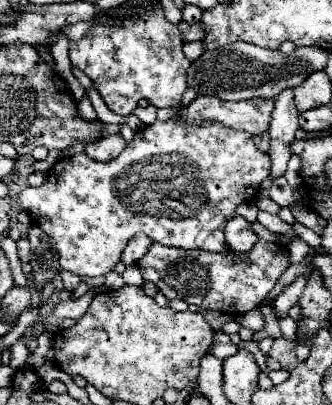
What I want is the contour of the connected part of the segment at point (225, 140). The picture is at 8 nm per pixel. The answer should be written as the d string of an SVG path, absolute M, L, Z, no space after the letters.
M167 119L167 121L155 121L151 125L143 125L135 131L133 139L127 143L127 147L111 161L93 161L91 157L87 157L85 153L77 153L73 157L63 157L59 159L52 169L48 171L49 177L41 187L27 187L21 195L19 195L19 203L21 209L27 211L33 219L33 223L37 223L47 235L51 235L55 239L55 243L59 245L59 263L65 271L71 271L75 275L81 277L101 277L107 275L109 271L113 271L113 267L121 261L121 253L127 245L127 241L137 233L147 233L153 241L167 245L167 247L181 247L181 249L203 249L203 251L211 251L211 253L233 253L233 249L227 247L225 243L225 221L235 217L235 209L237 205L253 199L259 193L261 181L269 177L269 169L271 169L271 161L267 157L267 153L261 153L255 143L251 133L245 131L235 131L229 129L217 121L203 121L203 123L181 123L175 119Z

